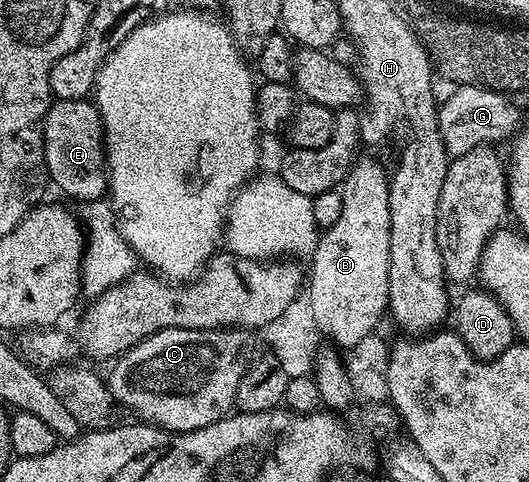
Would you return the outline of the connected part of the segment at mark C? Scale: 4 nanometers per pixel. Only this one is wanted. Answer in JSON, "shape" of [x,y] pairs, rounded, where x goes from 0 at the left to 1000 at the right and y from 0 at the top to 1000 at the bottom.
{"shape":[[[446,678],[395,685],[314,680],[242,722],[208,757],[210,774],[198,780],[202,805],[227,849],[257,855],[265,873],[291,880],[295,888],[312,888],[318,896],[363,896],[386,888],[420,871],[444,846],[448,801],[476,737],[474,705],[465,695],[461,683]]]}

